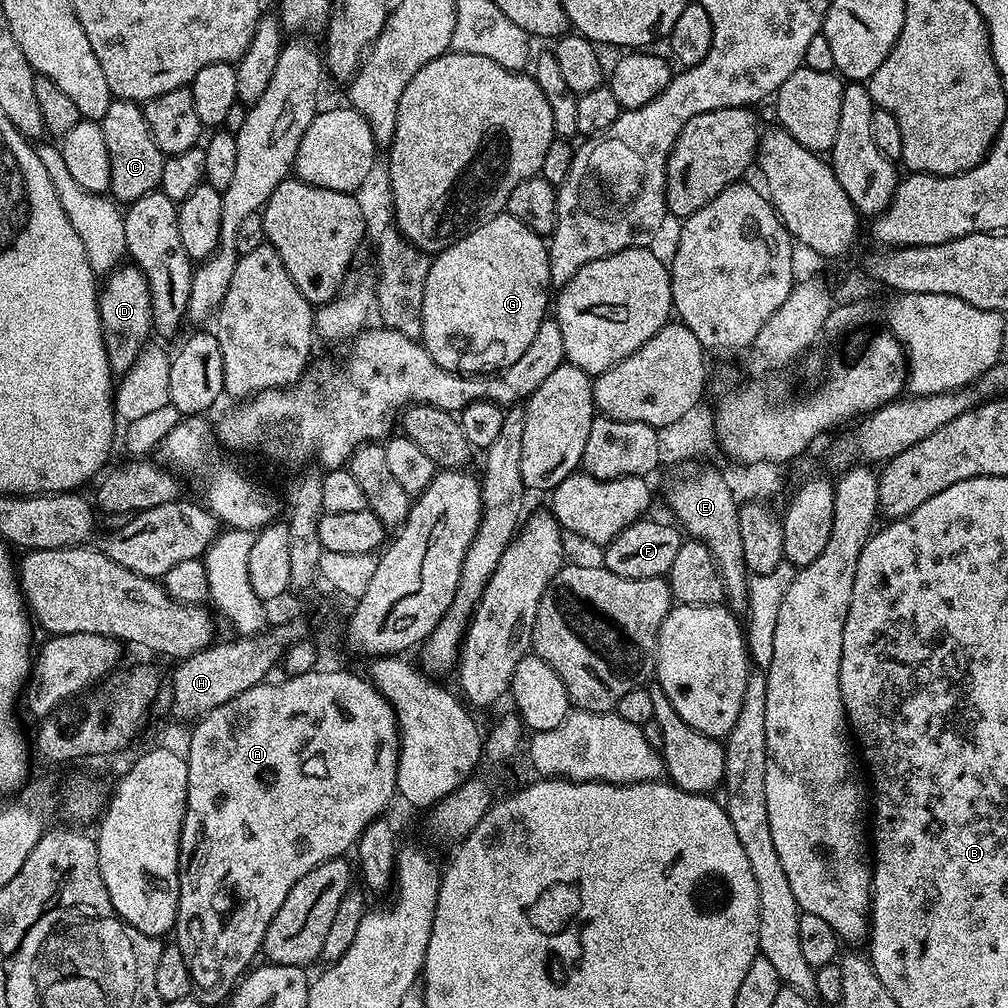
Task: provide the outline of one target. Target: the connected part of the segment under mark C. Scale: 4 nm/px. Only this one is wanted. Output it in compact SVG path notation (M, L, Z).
M113 99L110 110L98 121L102 138L106 138L106 154L110 156L111 199L127 206L146 194L157 191L162 178L164 152L158 150L146 126L144 109L137 101Z

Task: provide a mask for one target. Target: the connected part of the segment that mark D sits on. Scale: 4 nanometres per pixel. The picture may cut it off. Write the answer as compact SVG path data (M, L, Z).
M131 262L121 263L113 272L107 273L105 282L98 292L100 302L100 325L104 331L104 345L108 365L113 373L123 374L134 366L138 354L149 343L153 335L152 299L147 278Z

